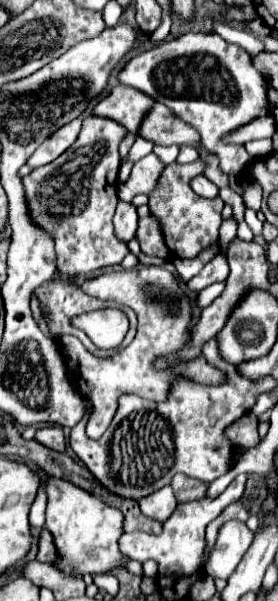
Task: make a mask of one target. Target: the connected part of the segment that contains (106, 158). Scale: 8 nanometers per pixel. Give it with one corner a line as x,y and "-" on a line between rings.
87,116
79,140
67,152
23,178
31,216
35,222
43,222
43,228
55,236
57,268
63,274
121,264
129,254
127,244
115,236
113,228
117,206
115,184
121,166
119,144
125,136
127,130
119,122
101,116

